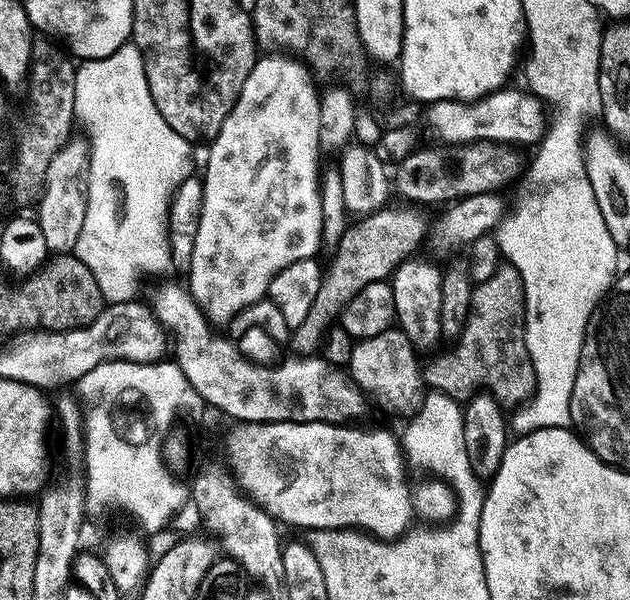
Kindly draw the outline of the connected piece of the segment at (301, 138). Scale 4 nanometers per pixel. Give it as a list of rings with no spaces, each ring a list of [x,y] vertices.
[[[266,53],[255,63],[252,73],[248,73],[248,81],[244,81],[244,89],[240,89],[240,97],[228,113],[224,125],[220,125],[220,133],[209,144],[210,156],[206,159],[206,175],[202,179],[204,201],[200,213],[200,229],[196,229],[196,245],[192,245],[192,265],[186,272],[186,285],[190,295],[199,303],[206,318],[218,323],[220,319],[233,320],[244,308],[267,296],[276,273],[292,261],[304,261],[315,258],[323,250],[322,244],[322,213],[320,184],[320,164],[318,165],[318,138],[320,137],[320,91],[314,88],[315,76],[311,68],[301,58],[291,57],[286,53]]]

